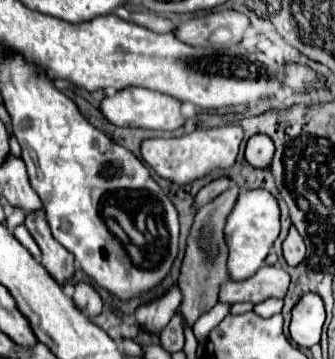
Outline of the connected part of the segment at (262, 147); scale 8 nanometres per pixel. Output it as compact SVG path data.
M266 135L250 137L246 145L246 161L256 169L268 169L274 159L274 143Z

